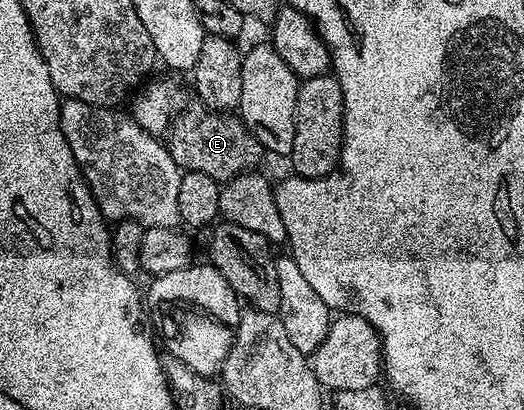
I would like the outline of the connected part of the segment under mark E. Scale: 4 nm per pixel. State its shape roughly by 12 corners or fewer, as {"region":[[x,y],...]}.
{"region":[[238,114],[174,116],[165,146],[180,171],[222,185],[260,166]]}

